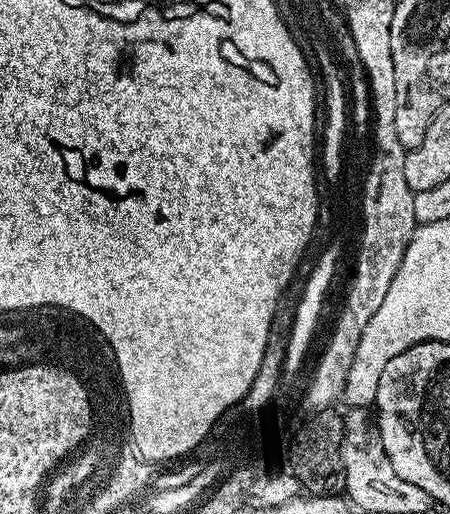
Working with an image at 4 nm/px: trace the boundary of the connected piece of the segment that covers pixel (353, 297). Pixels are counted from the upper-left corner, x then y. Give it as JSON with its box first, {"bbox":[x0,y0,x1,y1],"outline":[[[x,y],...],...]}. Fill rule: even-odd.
{"bbox":[311,21,418,404],"outline":[[[382,21],[378,25],[378,67],[370,67],[362,71],[366,76],[366,81],[374,81],[374,83],[366,83],[366,87],[372,94],[372,135],[376,138],[376,152],[372,155],[372,164],[369,165],[368,176],[364,179],[364,200],[360,203],[361,209],[364,210],[364,228],[360,231],[360,248],[356,251],[356,268],[352,271],[352,280],[349,281],[348,292],[344,295],[344,308],[341,309],[340,316],[331,324],[336,331],[335,338],[332,338],[331,347],[323,358],[323,363],[318,363],[319,374],[316,375],[315,386],[312,387],[311,392],[311,400],[314,404],[328,403],[348,376],[350,365],[354,361],[354,353],[358,349],[358,341],[362,337],[362,329],[366,329],[370,317],[378,313],[386,292],[390,290],[390,281],[394,281],[394,273],[398,273],[402,265],[406,245],[418,226],[414,217],[414,193],[410,185],[406,185],[406,152],[402,141],[398,141],[398,132],[394,130],[394,108],[398,92],[394,90],[394,57],[390,57],[390,31],[384,31]]]}

